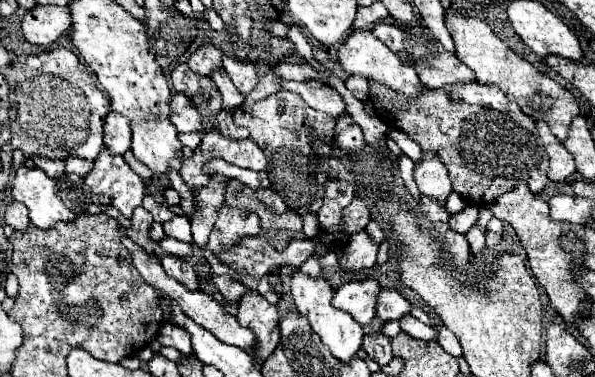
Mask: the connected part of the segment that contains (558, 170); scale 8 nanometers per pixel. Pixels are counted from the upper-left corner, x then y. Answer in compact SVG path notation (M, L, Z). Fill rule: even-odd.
M536 122L536 128L540 132L540 138L546 146L546 154L550 158L550 168L548 168L548 178L552 182L560 182L570 178L576 172L574 166L574 158L570 156L570 152L566 152L566 148L562 148L562 144L552 136L550 128L542 122Z

